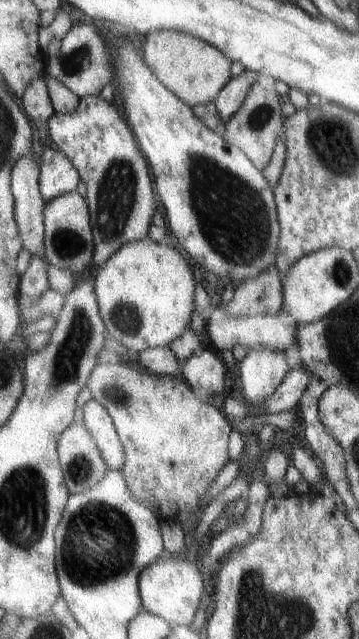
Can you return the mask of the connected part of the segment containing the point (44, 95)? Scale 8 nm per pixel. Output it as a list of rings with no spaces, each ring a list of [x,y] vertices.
[[[37,78],[23,98],[26,112],[36,121],[50,122],[57,114],[46,78]]]

